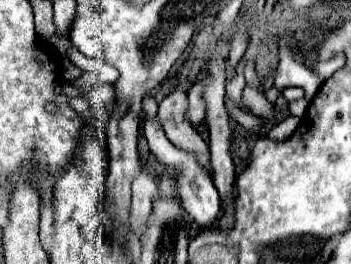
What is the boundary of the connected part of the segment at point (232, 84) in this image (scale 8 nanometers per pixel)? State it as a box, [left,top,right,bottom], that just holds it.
[227,71,245,109]

